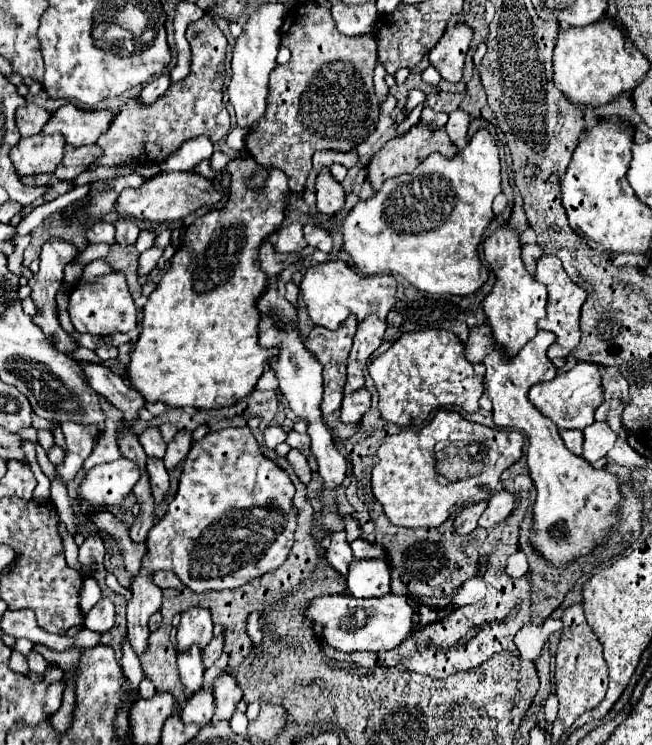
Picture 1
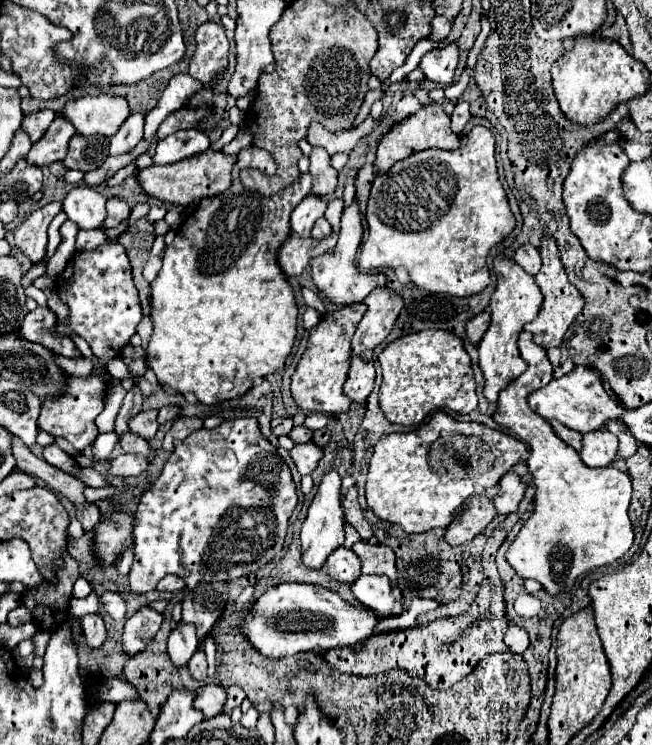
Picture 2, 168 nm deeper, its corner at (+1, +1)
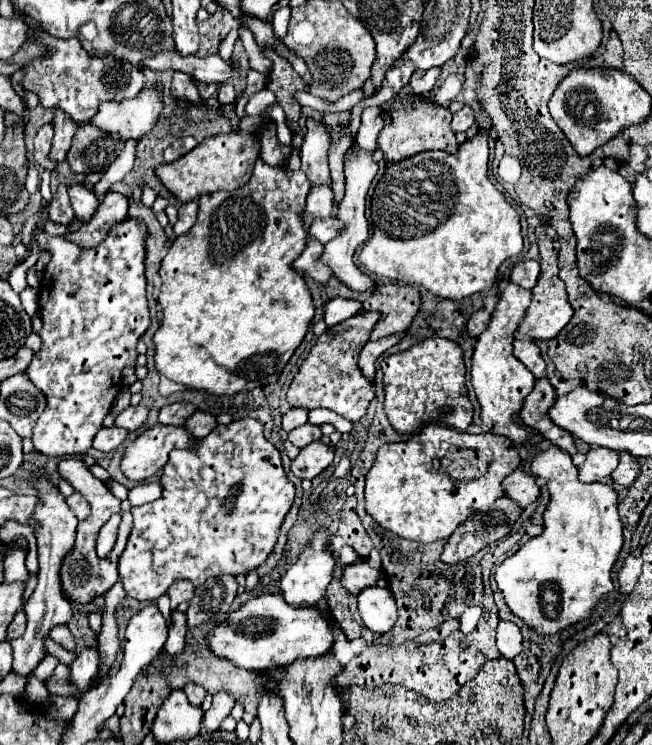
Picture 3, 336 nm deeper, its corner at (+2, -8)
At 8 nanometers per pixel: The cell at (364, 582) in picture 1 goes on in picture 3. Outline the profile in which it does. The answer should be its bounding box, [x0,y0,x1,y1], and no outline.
[357,587,397,633]

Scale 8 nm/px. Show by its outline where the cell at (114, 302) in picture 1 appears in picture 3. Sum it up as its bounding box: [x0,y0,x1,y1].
[27,219,151,457]

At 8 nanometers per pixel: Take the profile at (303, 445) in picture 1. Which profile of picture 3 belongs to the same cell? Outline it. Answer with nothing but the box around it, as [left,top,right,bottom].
[287,423,321,449]

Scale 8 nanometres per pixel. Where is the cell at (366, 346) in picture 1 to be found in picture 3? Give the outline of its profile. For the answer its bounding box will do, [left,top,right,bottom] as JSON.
[363,283,421,341]

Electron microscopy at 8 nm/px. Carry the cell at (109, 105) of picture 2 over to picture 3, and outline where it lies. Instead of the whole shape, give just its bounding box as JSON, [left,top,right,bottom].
[91,87,161,141]

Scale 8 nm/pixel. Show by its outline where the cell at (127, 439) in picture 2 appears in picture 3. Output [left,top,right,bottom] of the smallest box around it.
[93,427,127,451]

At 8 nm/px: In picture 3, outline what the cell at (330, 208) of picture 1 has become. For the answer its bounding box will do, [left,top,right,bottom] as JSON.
[301,119,331,185]

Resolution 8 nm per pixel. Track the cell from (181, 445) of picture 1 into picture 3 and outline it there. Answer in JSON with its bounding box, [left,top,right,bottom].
[183,411,217,439]

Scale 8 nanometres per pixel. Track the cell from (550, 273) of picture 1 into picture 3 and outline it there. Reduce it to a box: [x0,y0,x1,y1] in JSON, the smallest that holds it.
[519,225,573,341]

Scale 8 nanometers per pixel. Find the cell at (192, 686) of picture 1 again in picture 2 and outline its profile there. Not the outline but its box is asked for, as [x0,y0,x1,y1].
[168,622,198,668]

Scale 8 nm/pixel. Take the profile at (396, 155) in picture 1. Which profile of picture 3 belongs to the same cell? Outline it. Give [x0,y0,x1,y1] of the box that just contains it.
[377,97,459,165]

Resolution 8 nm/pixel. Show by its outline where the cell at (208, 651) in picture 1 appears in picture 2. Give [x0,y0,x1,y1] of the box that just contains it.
[188,650,208,682]

